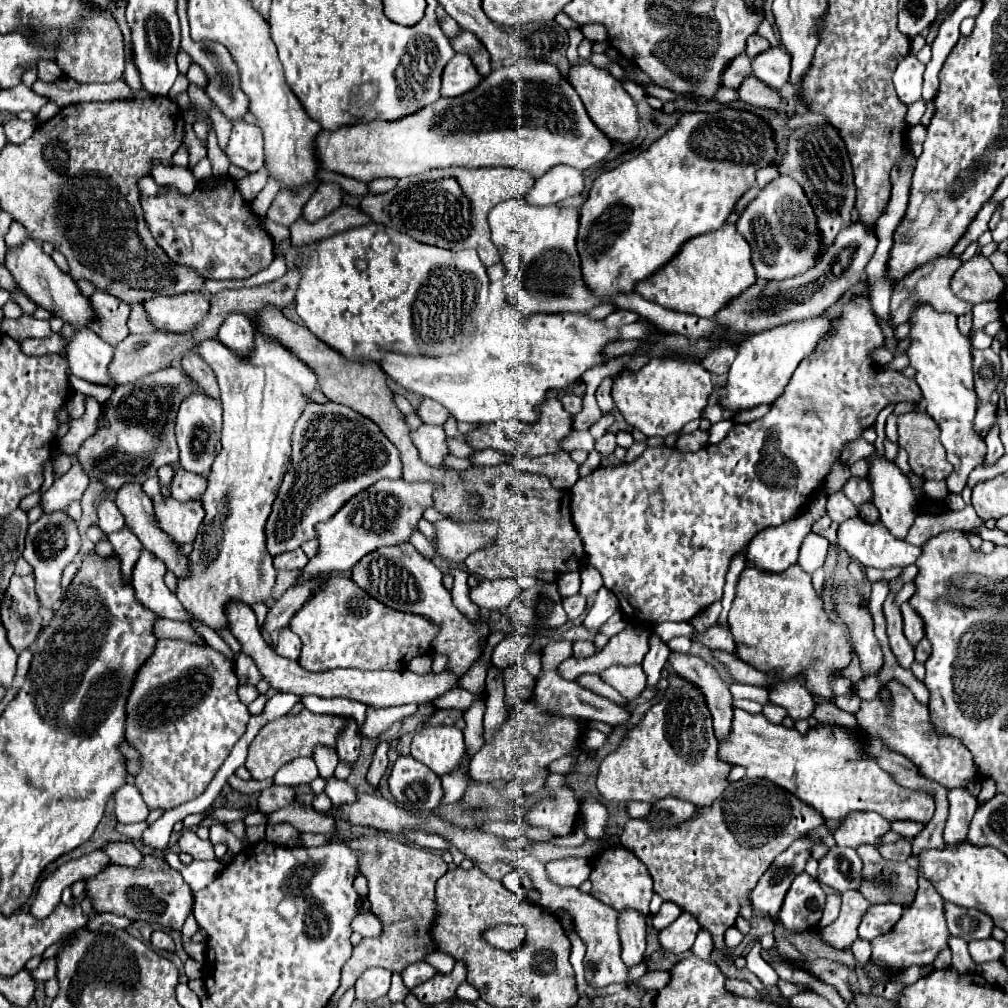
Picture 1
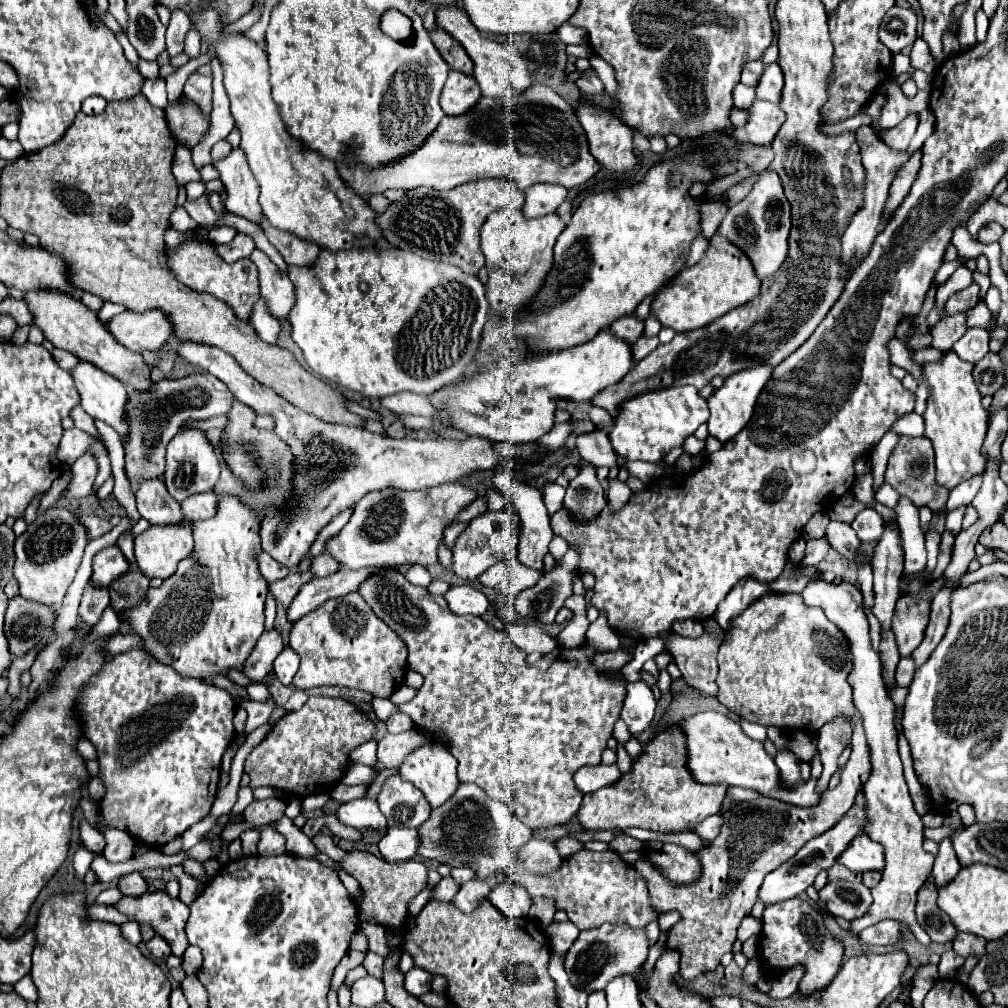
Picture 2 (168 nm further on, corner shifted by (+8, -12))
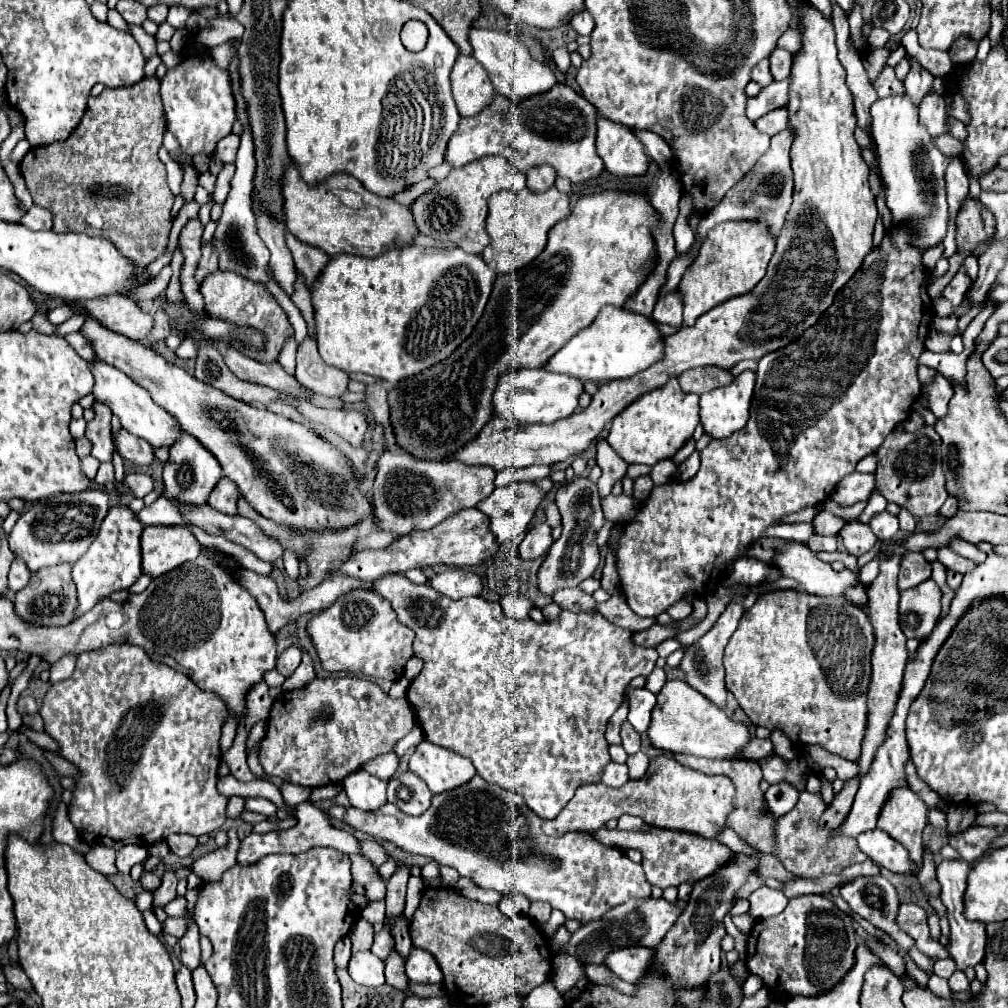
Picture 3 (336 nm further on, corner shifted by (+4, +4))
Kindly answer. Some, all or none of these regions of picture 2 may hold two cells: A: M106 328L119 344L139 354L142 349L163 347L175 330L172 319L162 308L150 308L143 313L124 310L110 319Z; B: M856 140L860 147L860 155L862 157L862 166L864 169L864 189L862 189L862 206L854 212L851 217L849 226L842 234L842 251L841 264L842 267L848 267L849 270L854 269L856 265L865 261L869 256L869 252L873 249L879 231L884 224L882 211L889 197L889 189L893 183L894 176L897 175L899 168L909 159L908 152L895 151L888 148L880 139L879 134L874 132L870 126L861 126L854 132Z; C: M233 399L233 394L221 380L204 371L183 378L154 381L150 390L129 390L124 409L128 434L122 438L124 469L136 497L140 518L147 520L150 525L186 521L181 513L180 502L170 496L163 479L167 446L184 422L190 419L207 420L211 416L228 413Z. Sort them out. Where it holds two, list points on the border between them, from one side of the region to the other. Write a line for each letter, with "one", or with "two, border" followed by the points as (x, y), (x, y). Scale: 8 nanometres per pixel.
A: one
B: one
C: two, border (162, 478), (145, 481), (136, 490), (136, 493)

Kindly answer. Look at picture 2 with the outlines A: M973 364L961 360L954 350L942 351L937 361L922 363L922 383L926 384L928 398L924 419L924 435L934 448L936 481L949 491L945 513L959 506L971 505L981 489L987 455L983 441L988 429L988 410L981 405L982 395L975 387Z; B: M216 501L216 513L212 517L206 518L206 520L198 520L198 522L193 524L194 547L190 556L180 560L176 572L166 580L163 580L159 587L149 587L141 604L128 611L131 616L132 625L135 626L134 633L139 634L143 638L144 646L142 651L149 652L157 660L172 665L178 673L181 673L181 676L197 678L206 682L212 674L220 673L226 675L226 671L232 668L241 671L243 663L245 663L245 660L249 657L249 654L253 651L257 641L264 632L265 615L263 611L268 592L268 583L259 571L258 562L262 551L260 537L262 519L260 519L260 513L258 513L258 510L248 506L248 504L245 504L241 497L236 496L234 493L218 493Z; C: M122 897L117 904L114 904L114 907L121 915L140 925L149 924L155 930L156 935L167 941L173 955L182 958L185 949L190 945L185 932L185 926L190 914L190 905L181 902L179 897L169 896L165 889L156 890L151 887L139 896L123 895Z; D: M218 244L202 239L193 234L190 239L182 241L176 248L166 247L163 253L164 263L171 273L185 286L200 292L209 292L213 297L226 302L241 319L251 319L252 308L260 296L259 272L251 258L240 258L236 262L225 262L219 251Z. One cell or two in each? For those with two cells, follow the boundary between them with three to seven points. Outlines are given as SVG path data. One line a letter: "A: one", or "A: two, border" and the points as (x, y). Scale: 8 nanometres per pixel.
A: two, border (982, 473), (975, 473), (962, 480), (950, 491)
B: one
C: one
D: one

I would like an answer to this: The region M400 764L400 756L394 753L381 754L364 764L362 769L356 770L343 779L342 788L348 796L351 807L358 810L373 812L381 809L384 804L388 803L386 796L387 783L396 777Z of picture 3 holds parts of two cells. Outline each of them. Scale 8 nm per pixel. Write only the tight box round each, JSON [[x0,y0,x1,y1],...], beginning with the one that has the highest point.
[[362,753,400,783],[341,769,388,812]]

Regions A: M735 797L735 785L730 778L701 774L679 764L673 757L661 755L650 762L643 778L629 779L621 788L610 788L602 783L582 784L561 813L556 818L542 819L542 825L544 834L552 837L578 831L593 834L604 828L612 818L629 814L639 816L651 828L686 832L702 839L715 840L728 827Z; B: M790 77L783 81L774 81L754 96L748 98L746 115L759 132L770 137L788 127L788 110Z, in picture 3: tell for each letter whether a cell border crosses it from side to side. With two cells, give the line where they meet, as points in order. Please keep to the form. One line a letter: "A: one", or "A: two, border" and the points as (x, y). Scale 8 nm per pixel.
A: one
B: two, border (785, 107), (772, 109), (753, 122)

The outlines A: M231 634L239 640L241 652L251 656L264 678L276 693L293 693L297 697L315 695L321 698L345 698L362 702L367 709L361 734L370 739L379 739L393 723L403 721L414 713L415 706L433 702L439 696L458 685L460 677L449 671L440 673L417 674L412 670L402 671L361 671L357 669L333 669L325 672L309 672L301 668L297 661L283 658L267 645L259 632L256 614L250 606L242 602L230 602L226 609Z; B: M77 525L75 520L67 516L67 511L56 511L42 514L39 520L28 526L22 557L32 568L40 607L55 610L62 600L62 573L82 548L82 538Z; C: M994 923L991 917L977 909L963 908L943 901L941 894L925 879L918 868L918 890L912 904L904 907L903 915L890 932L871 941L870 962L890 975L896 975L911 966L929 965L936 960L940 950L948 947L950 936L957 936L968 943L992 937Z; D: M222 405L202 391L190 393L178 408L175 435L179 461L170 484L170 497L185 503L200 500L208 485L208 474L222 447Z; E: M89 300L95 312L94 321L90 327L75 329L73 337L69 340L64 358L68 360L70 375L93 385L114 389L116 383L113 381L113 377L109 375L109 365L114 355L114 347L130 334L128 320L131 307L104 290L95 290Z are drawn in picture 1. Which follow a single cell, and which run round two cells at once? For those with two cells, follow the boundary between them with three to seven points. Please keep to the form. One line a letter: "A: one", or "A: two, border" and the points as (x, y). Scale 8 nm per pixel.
A: two, border (415, 705), (407, 703), (379, 707), (377, 709), (368, 708)
B: one
C: two, border (944, 901), (943, 915), (950, 935)
D: two, border (177, 467), (192, 472), (206, 477)
E: two, border (89, 328), (102, 338), (114, 346)

